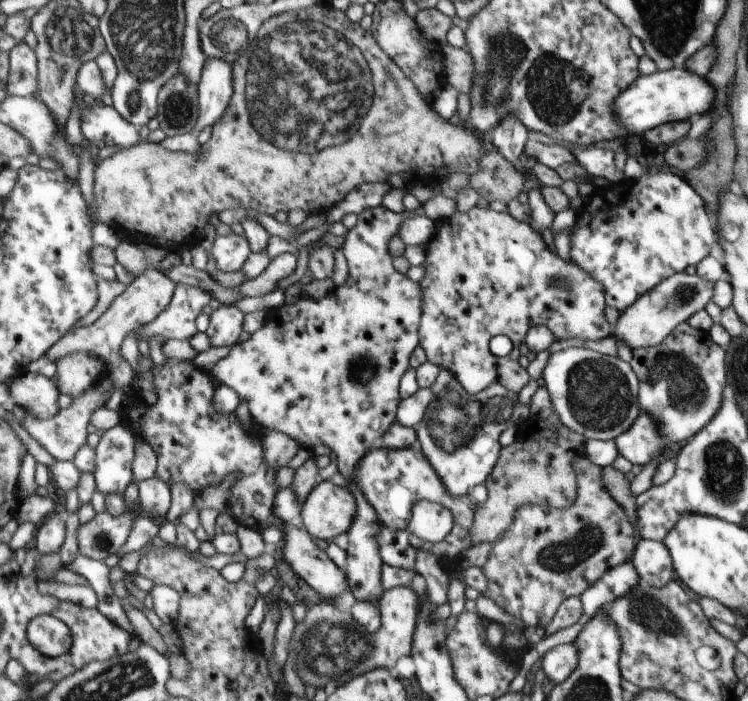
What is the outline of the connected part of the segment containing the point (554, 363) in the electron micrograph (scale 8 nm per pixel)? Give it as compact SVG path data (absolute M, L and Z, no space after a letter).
M570 347L550 354L540 376L559 420L587 439L614 439L625 432L641 413L636 395L637 377L630 364L612 352L602 354L582 347Z

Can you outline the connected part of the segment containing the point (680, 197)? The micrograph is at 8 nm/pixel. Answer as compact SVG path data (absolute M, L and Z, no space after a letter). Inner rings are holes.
M643 172L639 180L633 181L623 178L618 183L611 183L603 188L594 187L592 193L587 196L587 202L583 207L577 211L577 217L574 225L569 228L569 236L571 236L571 246L569 250L570 260L576 265L579 265L585 272L588 272L594 279L597 279L602 288L605 288L605 305L615 308L618 312L621 312L625 307L635 302L637 298L644 295L645 292L651 291L653 287L656 287L662 280L669 278L671 275L680 273L683 268L696 265L697 262L703 260L709 254L711 250L711 242L713 242L713 230L711 230L711 224L709 224L709 218L703 210L702 198L699 198L695 192L693 192L693 186L687 186L681 178L669 174L669 172L655 172L650 174L649 172Z

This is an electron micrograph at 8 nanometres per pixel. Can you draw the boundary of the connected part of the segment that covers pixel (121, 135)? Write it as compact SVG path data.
M82 101L80 108L80 128L85 140L95 144L99 149L105 146L122 146L129 148L137 144L138 129L113 106L95 103L85 105Z

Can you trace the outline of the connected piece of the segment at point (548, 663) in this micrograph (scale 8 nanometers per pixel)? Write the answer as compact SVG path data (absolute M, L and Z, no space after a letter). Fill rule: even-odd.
M572 643L555 645L538 660L536 668L543 669L545 677L555 684L567 678L578 663L578 648Z

